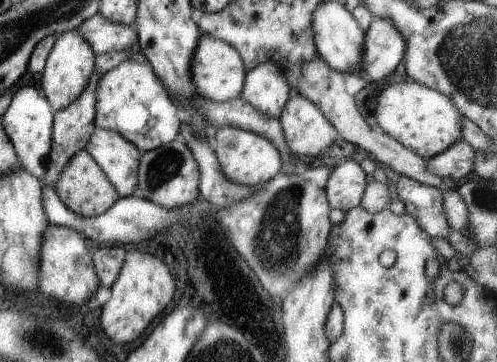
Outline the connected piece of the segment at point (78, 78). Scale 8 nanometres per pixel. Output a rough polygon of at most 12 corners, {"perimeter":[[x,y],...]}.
{"perimeter":[[77,32],[57,35],[39,89],[53,113],[82,93],[95,53]]}

